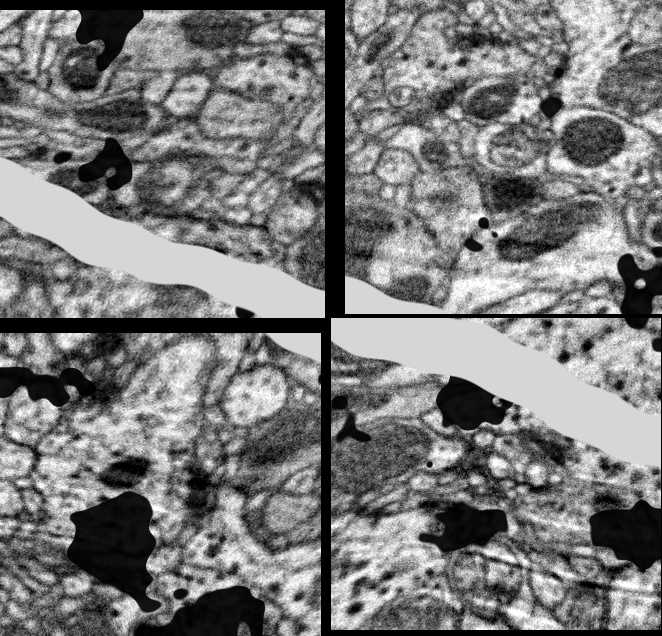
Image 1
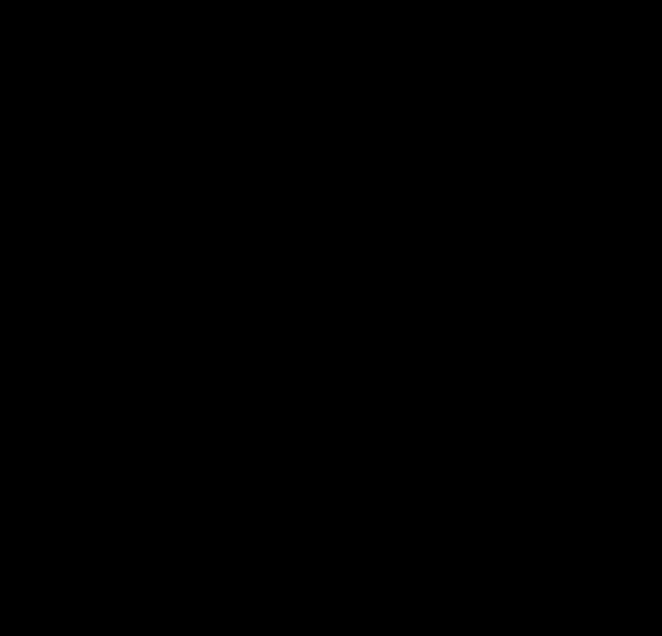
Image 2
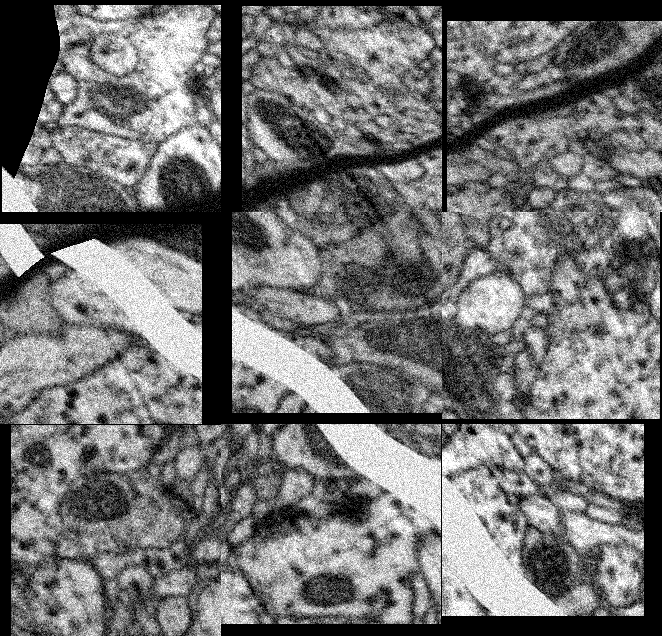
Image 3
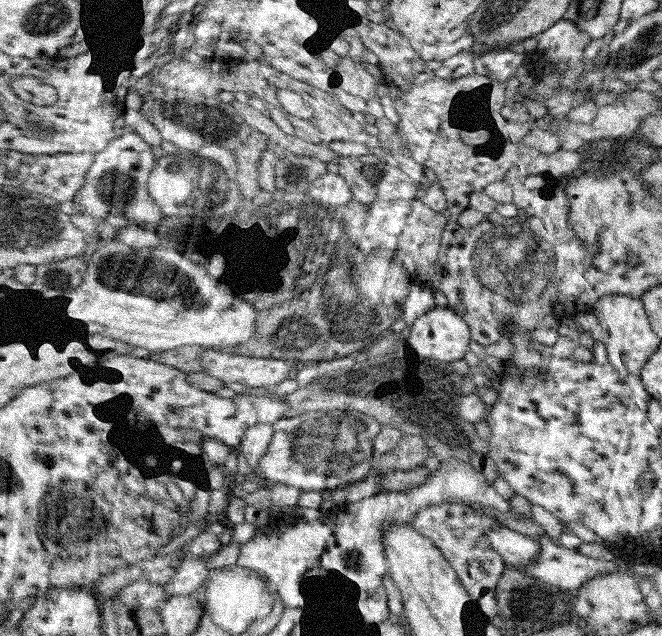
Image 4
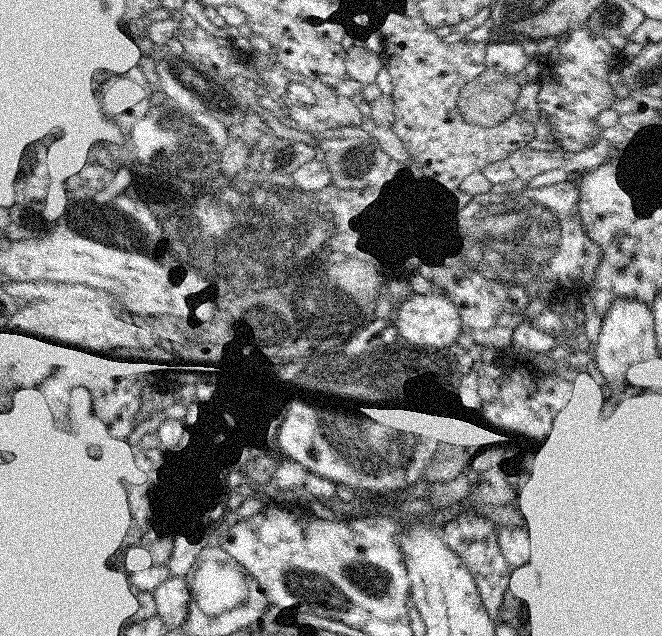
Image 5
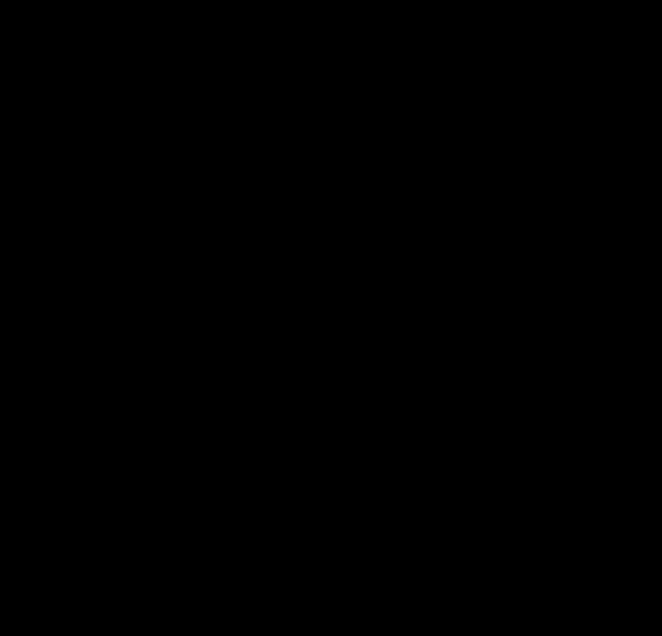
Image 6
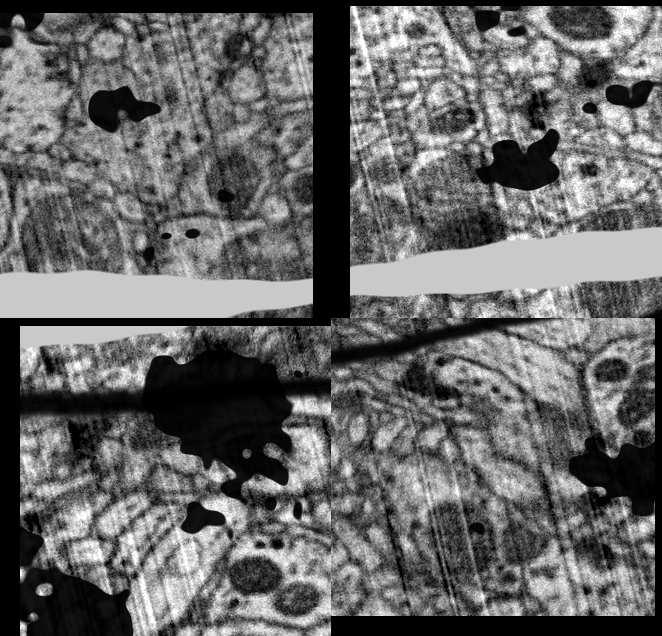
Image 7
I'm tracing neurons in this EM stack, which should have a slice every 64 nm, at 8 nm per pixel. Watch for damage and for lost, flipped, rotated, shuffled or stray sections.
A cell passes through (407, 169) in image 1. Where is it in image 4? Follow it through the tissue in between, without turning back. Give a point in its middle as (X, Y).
(332, 189)

